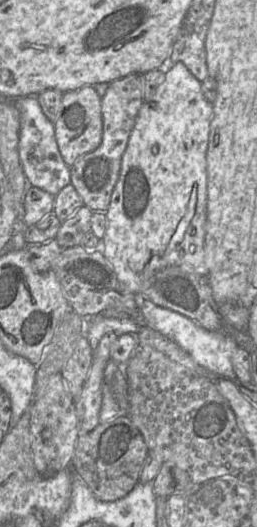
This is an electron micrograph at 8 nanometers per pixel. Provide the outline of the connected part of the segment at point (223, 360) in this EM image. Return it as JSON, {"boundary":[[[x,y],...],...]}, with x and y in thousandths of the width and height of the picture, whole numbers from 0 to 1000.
{"boundary":[[[545,564],[537,584],[564,605],[564,620],[588,622],[677,647],[743,676],[763,691],[798,698],[837,715],[914,723],[903,677],[926,657],[899,638],[868,630],[802,626],[735,603],[619,583],[588,571]]]}

